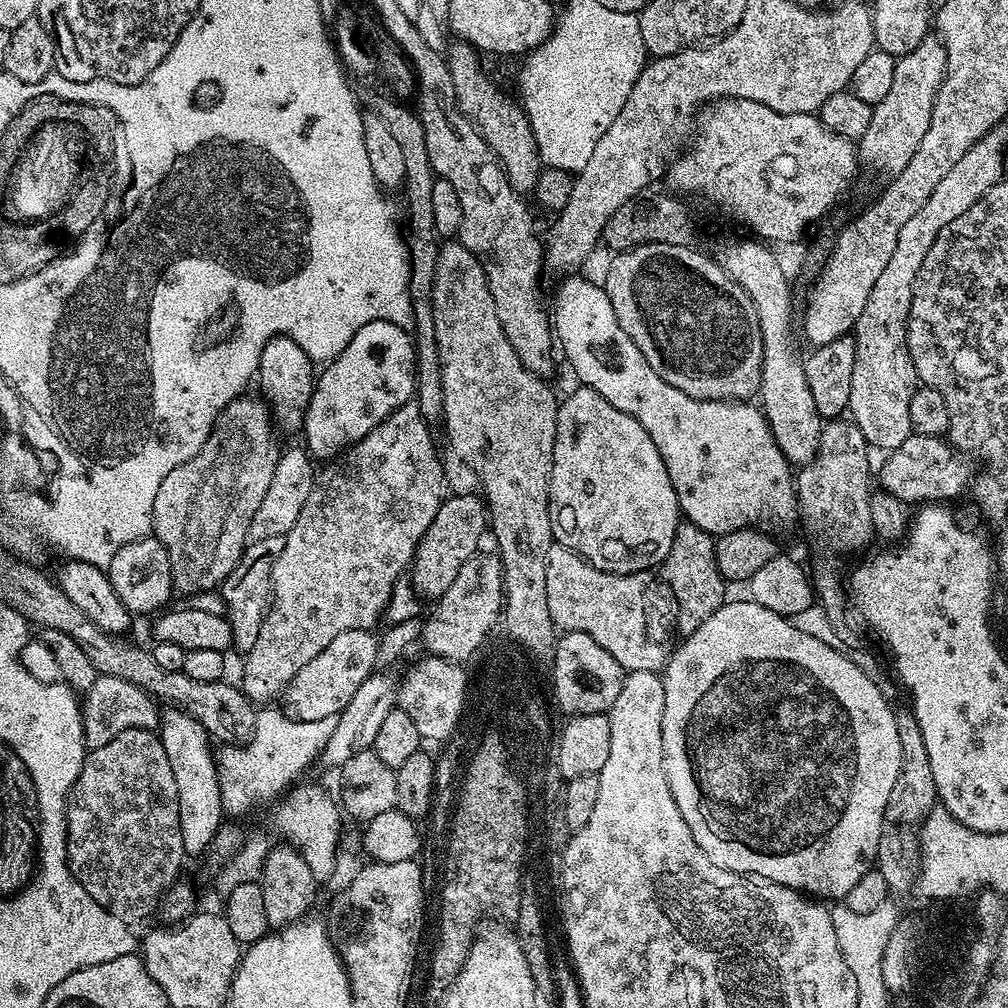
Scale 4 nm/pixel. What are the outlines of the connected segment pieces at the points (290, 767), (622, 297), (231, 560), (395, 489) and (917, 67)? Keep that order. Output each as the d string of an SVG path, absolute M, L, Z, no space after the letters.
M279 707L259 709L256 725L245 743L229 743L218 752L220 789L230 808L240 812L263 800L272 800L283 788L288 788L312 763L317 763L330 734L334 734L337 717L318 718L318 722L293 720Z
M640 244L636 248L627 248L625 252L617 252L611 257L608 264L608 273L602 279L602 287L610 298L610 304L614 306L614 314L618 314L618 326L630 334L634 346L642 350L642 358L654 366L654 370L670 386L682 390L682 394L690 394L695 400L743 400L755 397L760 391L760 379L762 378L762 360L764 358L764 335L762 326L758 320L758 310L750 294L730 278L730 274L715 259L703 256L696 248L686 246L670 246L669 244Z
M245 394L238 400L230 401L224 407L224 412L216 419L216 427L206 438L202 450L198 454L194 454L194 458L183 460L182 466L178 466L178 470L170 470L170 474L166 474L165 480L162 481L162 486L158 486L158 494L154 497L152 532L156 539L162 542L162 546L166 546L166 554L170 554L170 574L172 575L173 589L177 593L185 592L185 597L188 598L195 596L198 592L211 592L219 589L225 578L230 574L230 570L234 570L234 566L240 560L240 555L244 553L244 549L249 543L250 522L254 518L254 514L258 514L258 506L262 503L262 498L266 498L266 490L270 490L270 478L274 478L274 466L282 451L281 445L276 445L277 429L274 427L274 416L269 405L263 399L251 400L250 396Z
M409 402L400 407L396 412L390 413L386 419L366 438L362 438L358 443L353 444L339 458L333 459L327 466L321 467L318 472L318 479L314 485L315 491L310 498L306 498L306 506L302 506L302 514L298 514L298 522L288 531L284 537L284 549L282 554L274 562L272 571L272 599L270 607L264 621L262 630L258 630L258 642L243 657L244 660L244 682L242 689L248 699L257 705L264 706L283 693L284 688L306 666L306 662L311 662L317 654L322 654L338 634L346 634L346 630L369 630L375 629L375 624L382 620L391 600L396 581L405 575L406 569L411 565L413 556L416 555L416 547L422 538L422 534L434 522L434 514L438 514L441 500L445 499L444 492L444 464L440 461L440 456L436 453L436 440L432 437L429 421L425 420L420 413L420 408L415 402Z
M929 34L926 38L922 38L922 42L918 42L918 46L914 46L914 50L910 50L910 54L897 59L890 90L882 97L882 102L874 105L870 126L858 142L858 160L863 167L865 164L866 167L881 172L884 178L897 176L903 171L906 162L910 162L910 158L914 158L914 150L918 150L918 146L922 146L922 137L926 135L926 130L930 130L930 118L934 114L934 102L945 74L946 50L939 35L936 34Z

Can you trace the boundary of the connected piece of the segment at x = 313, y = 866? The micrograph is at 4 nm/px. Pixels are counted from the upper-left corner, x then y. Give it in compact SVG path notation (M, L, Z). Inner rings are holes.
M304 784L301 788L294 789L285 798L284 804L280 804L276 808L277 830L288 839L285 841L291 847L302 853L310 870L320 882L324 882L324 879L335 870L336 851L340 848L340 816L342 817L342 812L337 801L333 797L332 800L322 789L315 788L312 784Z

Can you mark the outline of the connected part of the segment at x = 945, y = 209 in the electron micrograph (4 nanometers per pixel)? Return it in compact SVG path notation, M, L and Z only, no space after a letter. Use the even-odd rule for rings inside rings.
M993 130L983 136L954 167L934 186L934 194L926 198L926 206L912 215L898 233L898 246L894 246L894 255L886 262L866 306L858 318L854 329L856 353L854 354L854 375L850 378L850 402L848 412L852 423L862 430L873 449L891 450L902 446L908 436L913 435L910 426L910 398L914 398L918 381L914 362L908 353L908 315L910 302L914 298L914 282L918 270L934 238L954 218L966 214L982 194L986 194L995 184L1001 183L1004 176L1004 136L1000 130Z

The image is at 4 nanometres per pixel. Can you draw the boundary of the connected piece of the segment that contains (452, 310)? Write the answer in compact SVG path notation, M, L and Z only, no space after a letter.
M459 242L441 243L438 254L438 266L434 274L434 286L432 287L432 321L434 322L434 338L436 349L440 359L442 370L442 425L444 432L448 435L448 444L452 452L480 479L484 487L483 495L486 497L488 519L490 521L490 536L496 539L500 563L504 565L504 607L502 609L502 628L508 631L511 642L517 649L523 650L532 660L536 662L551 661L552 654L556 650L558 629L550 618L550 606L546 606L546 566L547 554L554 545L552 534L552 515L548 509L548 495L550 494L550 478L552 477L552 459L554 458L554 442L556 441L556 410L558 407L558 396L552 393L552 388L545 377L538 376L528 369L518 358L514 346L506 338L502 326L498 322L498 314L494 310L494 298L490 294L490 286L486 282L486 274L474 254L466 250L466 246Z

